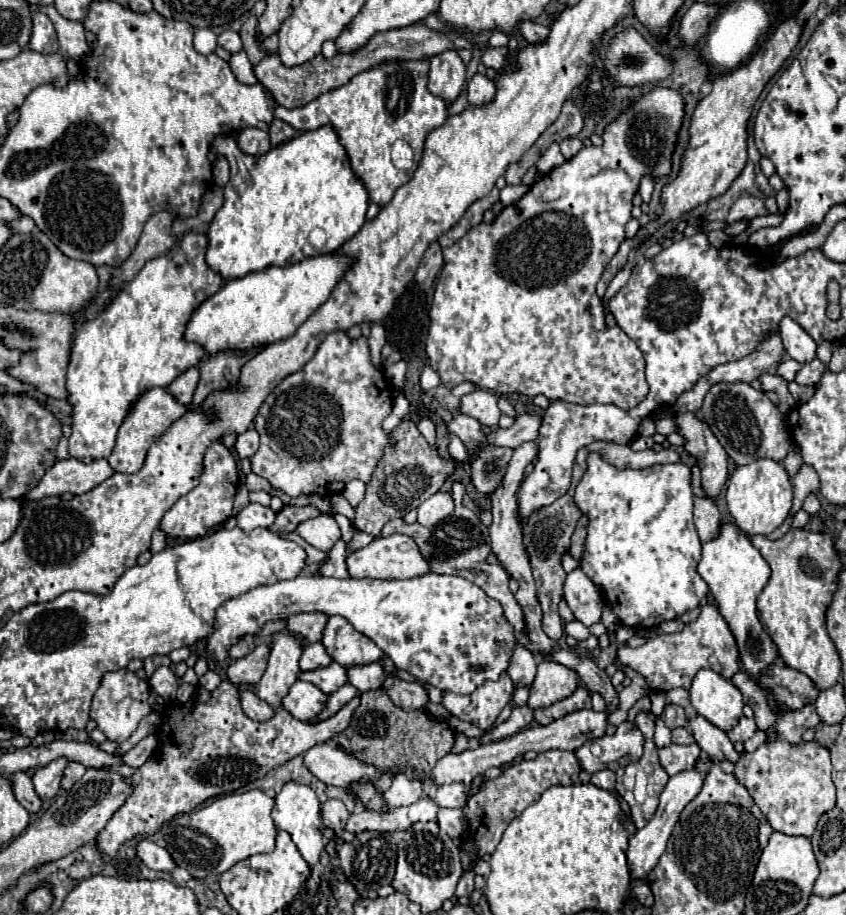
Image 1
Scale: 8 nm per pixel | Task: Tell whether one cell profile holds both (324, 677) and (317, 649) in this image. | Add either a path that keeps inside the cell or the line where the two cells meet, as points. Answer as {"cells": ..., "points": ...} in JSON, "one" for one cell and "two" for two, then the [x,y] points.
{"cells":"two","points":[[302,671],[326,668],[327,666],[330,666],[334,661]]}

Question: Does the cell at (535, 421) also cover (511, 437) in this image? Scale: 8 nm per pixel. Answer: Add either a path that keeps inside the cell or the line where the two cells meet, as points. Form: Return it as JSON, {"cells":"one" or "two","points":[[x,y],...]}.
{"cells":"one","points":[[521,435]]}

